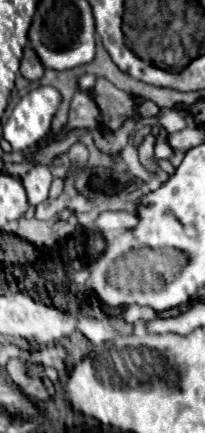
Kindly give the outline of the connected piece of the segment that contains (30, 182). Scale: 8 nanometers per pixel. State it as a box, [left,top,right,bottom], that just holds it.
[22,164,52,206]

